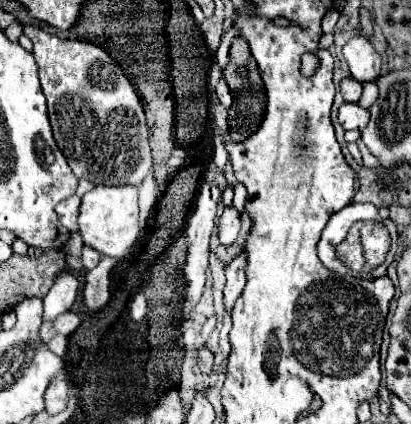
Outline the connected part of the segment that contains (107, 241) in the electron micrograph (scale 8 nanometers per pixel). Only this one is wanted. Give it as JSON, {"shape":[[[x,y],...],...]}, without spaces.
{"shape":[[[95,186],[83,196],[79,208],[79,232],[87,246],[97,248],[97,252],[113,258],[129,256],[139,234],[139,208],[137,208],[137,186]]]}

